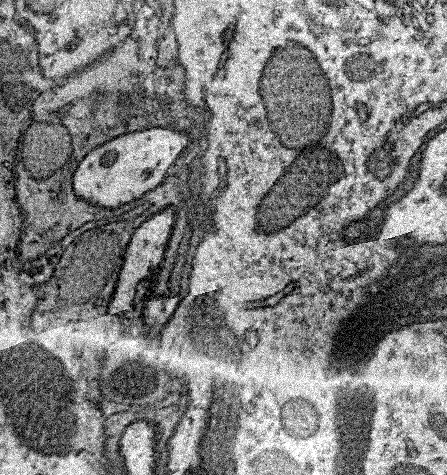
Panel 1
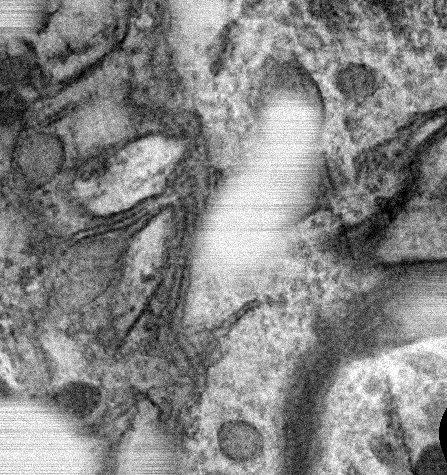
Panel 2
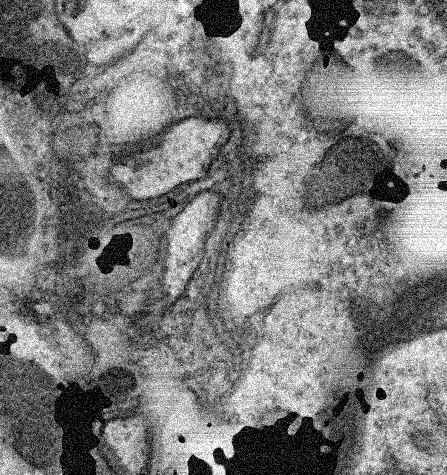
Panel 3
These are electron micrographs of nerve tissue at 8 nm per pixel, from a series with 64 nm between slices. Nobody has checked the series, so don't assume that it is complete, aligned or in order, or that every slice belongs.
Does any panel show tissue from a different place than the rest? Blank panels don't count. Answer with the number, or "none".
none

